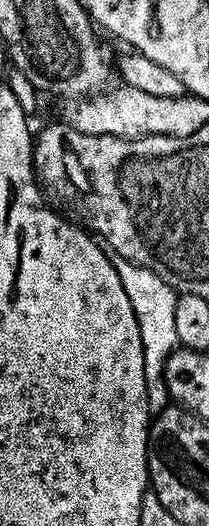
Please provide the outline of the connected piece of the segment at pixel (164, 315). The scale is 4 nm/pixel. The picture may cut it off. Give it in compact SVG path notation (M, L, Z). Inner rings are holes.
M111 253L110 258L117 275L121 275L121 287L125 287L129 303L133 303L133 315L137 315L137 327L141 331L141 347L145 359L145 383L149 387L162 386L167 376L169 355L180 348L175 325L179 293L172 285L166 285L152 269L129 263L129 259L116 253Z

